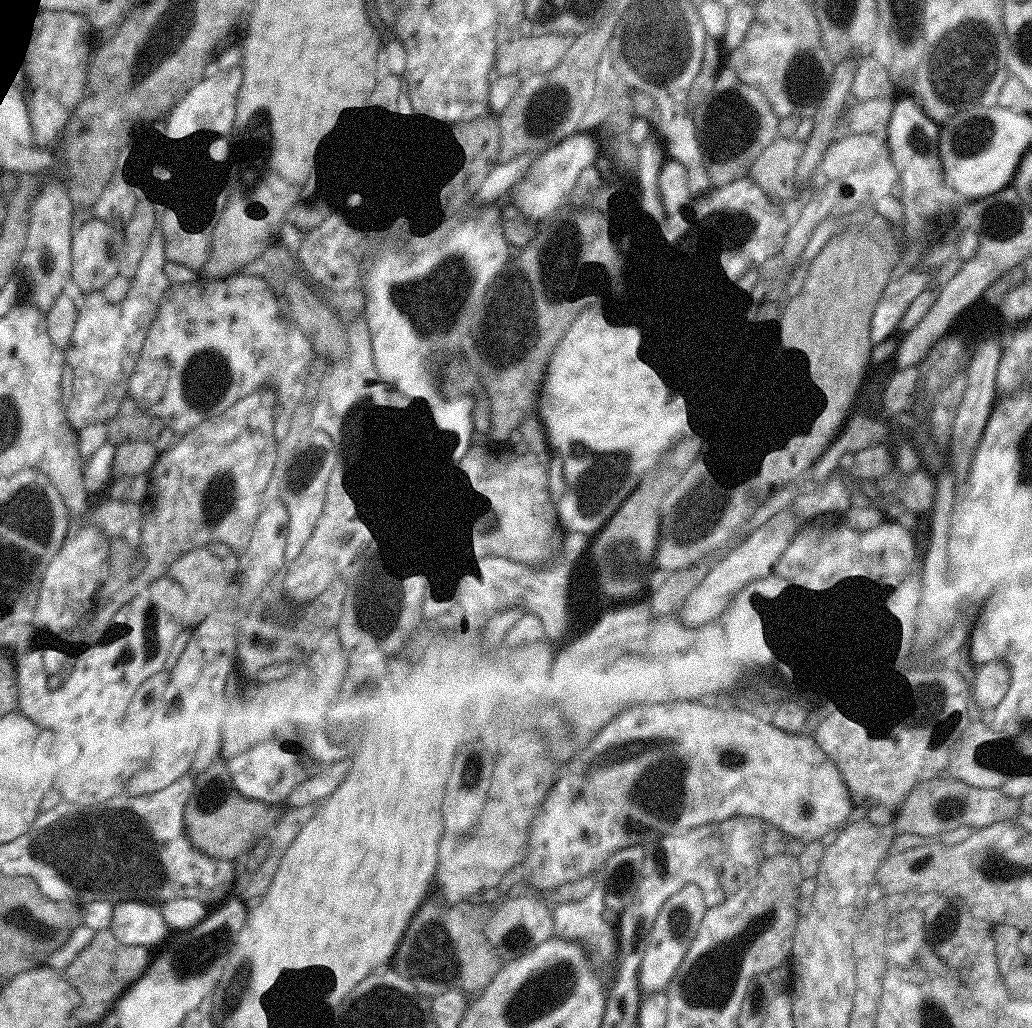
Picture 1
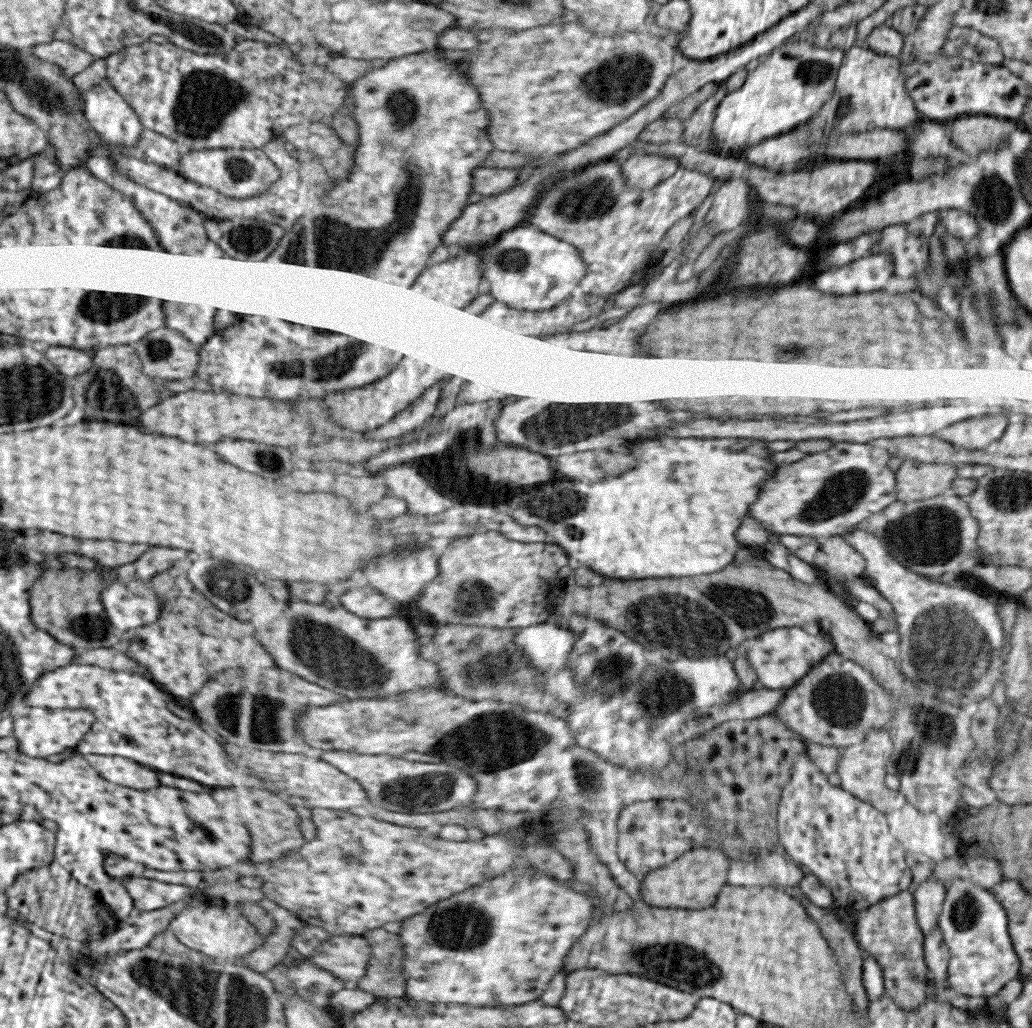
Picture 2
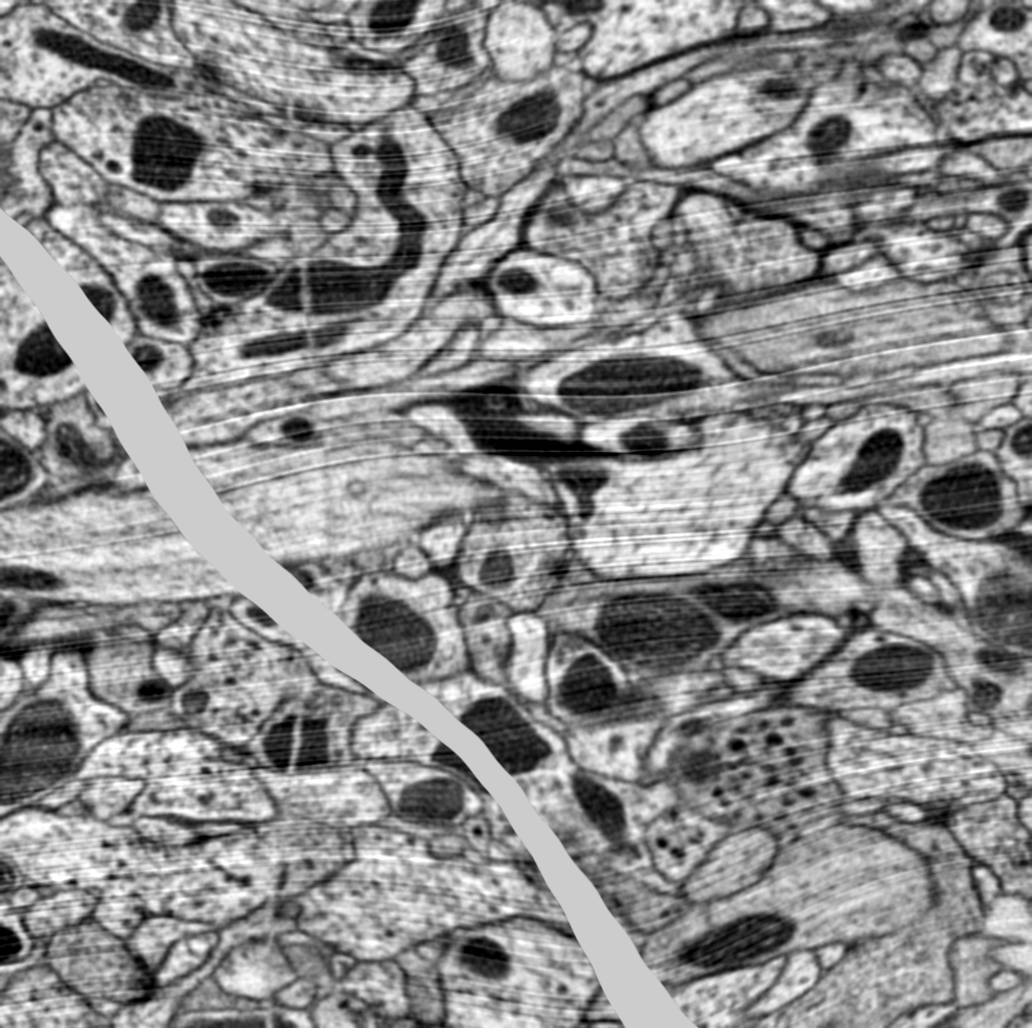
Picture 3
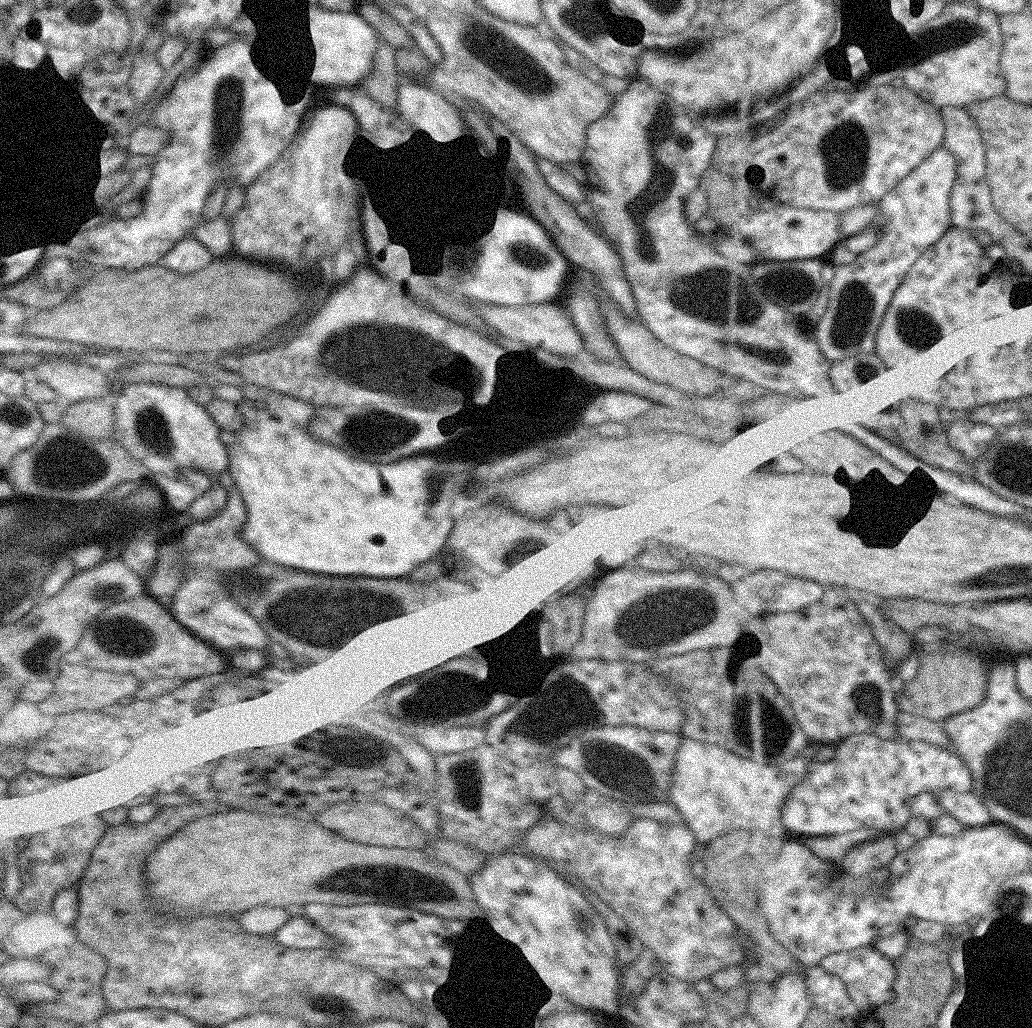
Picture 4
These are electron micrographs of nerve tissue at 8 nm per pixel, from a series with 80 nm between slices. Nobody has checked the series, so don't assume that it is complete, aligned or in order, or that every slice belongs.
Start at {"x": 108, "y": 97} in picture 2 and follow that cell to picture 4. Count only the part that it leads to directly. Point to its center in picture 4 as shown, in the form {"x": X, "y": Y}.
{"x": 920, "y": 210}

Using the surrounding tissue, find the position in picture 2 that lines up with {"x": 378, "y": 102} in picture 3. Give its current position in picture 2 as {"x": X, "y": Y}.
{"x": 398, "y": 36}

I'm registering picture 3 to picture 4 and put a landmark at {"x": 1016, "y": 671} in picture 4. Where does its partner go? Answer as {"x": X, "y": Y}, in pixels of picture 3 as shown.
{"x": 52, "y": 670}

